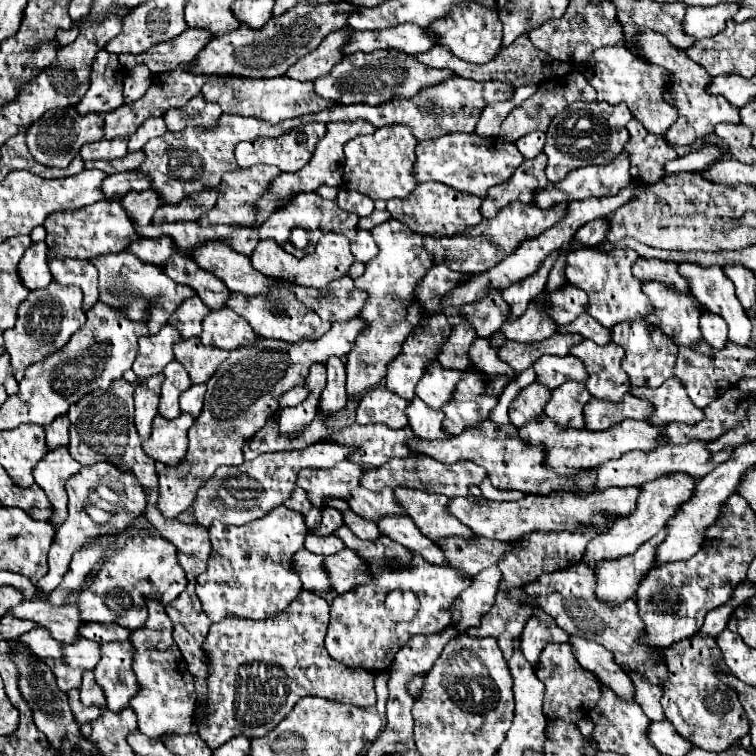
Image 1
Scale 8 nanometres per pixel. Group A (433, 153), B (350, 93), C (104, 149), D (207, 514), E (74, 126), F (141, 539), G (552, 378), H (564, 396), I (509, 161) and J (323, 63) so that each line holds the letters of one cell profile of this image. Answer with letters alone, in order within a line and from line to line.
A I
B
C
D
E
F
G
H
J

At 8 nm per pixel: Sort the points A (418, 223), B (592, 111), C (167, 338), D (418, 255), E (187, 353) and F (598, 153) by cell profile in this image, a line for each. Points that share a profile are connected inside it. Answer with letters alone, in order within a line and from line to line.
A
B F
C
D
E

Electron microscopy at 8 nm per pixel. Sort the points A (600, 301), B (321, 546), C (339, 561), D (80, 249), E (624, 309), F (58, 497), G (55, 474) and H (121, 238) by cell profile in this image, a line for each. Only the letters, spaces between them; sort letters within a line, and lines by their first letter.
A E
B
C
D H
F G

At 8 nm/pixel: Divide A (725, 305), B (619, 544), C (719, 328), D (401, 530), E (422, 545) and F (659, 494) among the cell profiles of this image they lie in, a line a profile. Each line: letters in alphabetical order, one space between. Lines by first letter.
A
B F
C
D E

